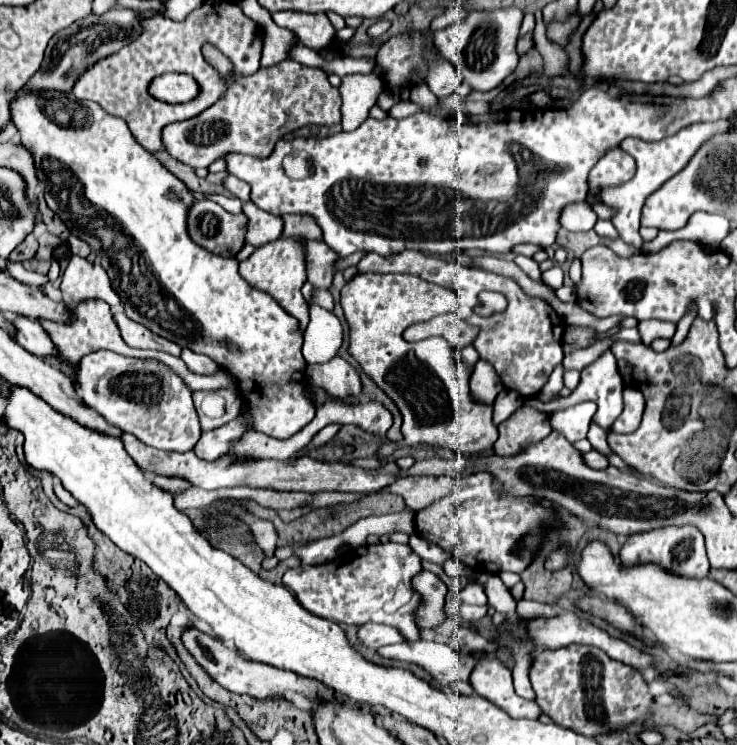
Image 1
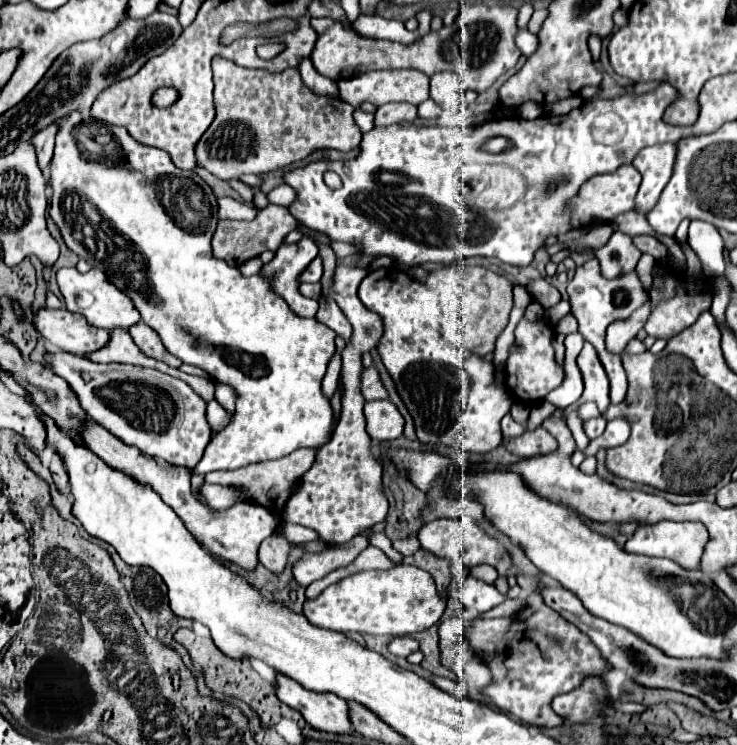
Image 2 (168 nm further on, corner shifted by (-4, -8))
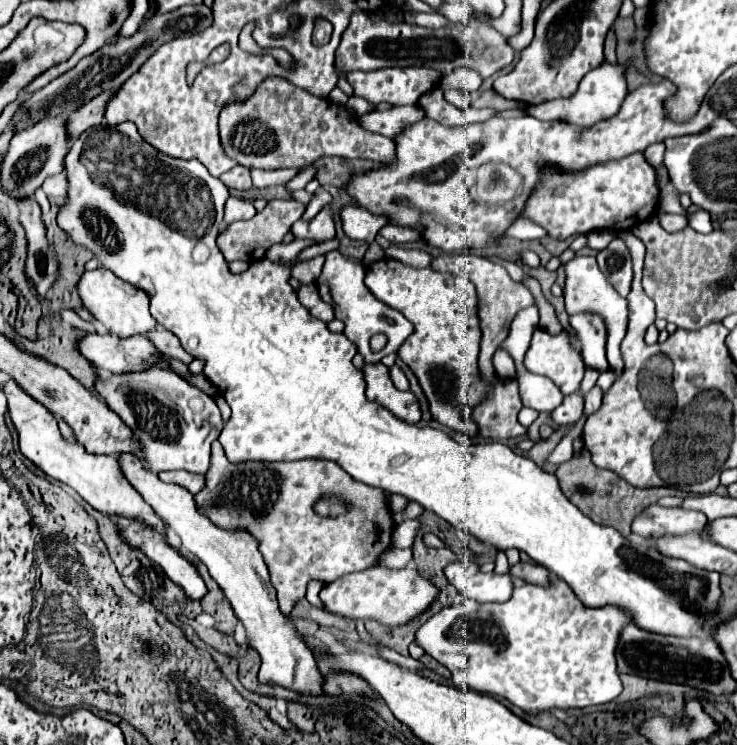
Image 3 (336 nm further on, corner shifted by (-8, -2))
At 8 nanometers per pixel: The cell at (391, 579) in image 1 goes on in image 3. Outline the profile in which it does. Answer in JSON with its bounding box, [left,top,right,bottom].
[319,566,437,626]

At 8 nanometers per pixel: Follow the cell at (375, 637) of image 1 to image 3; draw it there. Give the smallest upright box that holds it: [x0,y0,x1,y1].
[415,576,633,714]

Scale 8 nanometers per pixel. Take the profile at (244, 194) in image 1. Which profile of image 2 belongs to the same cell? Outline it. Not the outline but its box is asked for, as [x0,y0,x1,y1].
[267,186,295,206]

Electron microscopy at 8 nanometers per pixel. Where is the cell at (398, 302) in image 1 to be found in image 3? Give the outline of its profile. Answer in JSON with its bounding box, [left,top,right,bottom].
[365,258,489,436]

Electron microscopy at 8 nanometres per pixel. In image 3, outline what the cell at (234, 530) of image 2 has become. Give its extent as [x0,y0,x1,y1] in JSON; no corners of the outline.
[119,454,321,694]

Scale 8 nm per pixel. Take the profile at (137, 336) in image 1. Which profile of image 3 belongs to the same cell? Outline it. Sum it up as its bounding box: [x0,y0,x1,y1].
[147,328,193,364]

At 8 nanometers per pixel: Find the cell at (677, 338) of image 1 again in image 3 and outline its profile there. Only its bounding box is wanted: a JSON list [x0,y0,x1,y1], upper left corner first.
[659,214,687,232]

